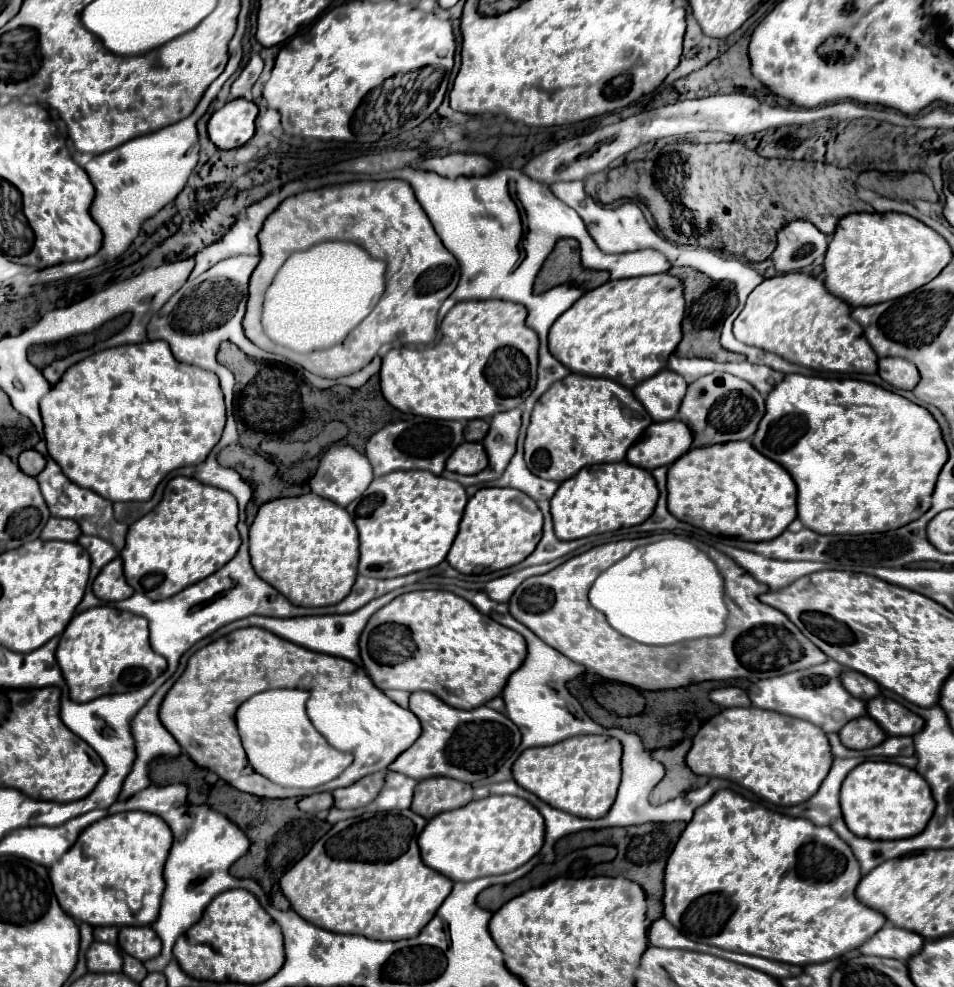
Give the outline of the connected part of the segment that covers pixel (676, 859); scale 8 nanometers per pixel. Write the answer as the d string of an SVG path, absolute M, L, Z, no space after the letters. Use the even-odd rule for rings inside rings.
M719 790L707 804L703 804L701 808L695 810L693 820L687 824L687 828L683 830L673 854L667 860L667 868L665 868L665 896L663 896L663 904L665 904L665 918L687 938L695 940L695 942L703 942L709 946L717 946L723 950L731 950L731 952L743 952L743 954L755 954L761 958L769 958L769 960L777 960L777 962L787 962L787 964L799 964L799 966L807 966L807 964L815 964L815 962L827 962L833 960L849 950L859 948L863 942L867 942L875 932L879 932L883 928L883 924L887 922L887 918L883 918L879 912L875 912L873 908L867 908L865 904L861 904L855 896L855 888L861 880L861 868L857 858L853 856L849 844L845 840L841 840L831 828L827 826L817 826L807 818L791 818L779 812L771 812L769 808L763 808L763 804L759 802L751 802L747 798L743 798L741 794L733 792L733 790Z

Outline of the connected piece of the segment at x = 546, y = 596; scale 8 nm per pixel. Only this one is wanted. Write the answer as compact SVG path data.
M641 538L601 544L587 550L585 554L569 558L543 576L527 578L509 600L511 616L573 662L591 668L607 680L631 684L641 690L681 688L699 682L699 678L703 678L703 682L729 678L763 680L811 668L829 660L819 648L815 648L811 640L801 634L795 624L791 624L791 620L783 612L759 602L757 596L769 590L765 584L757 582L751 574L747 574L731 558L727 558L713 546L705 546L705 552L717 564L723 576L725 594L739 606L739 610L729 610L725 632L715 638L675 644L671 648L647 646L635 640L627 640L623 634L611 628L603 612L595 610L589 604L587 592L591 588L591 580L595 580L595 576L599 576L603 568L609 568L611 564L615 564L615 560L621 560L623 556L627 556L627 552L643 544L647 544L647 540Z

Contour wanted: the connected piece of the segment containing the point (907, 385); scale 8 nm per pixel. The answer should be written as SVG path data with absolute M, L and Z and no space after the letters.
M881 358L879 376L891 386L903 388L903 390L913 390L919 382L917 368L905 358Z

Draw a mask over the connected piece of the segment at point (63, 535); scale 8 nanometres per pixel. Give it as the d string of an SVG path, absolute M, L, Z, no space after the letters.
M49 518L41 538L43 540L69 540L75 542L81 536L79 524L75 520L67 520L67 518Z

